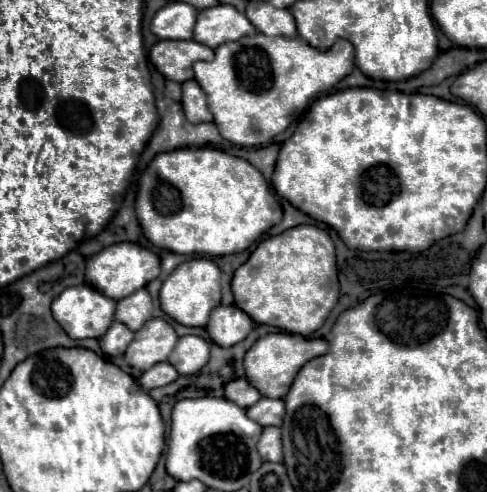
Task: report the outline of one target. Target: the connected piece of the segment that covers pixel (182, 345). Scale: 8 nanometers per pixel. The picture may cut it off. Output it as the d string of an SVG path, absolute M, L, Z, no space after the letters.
M182 336L178 338L176 348L172 350L170 364L180 372L182 376L192 376L200 372L200 368L210 358L210 344L200 336Z

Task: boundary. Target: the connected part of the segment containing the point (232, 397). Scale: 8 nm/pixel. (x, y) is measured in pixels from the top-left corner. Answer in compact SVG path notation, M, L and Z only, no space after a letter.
M244 378L228 382L224 392L226 392L226 398L230 402L238 404L240 408L250 408L252 404L256 404L260 400L260 392L252 384L248 384L248 380L244 380Z

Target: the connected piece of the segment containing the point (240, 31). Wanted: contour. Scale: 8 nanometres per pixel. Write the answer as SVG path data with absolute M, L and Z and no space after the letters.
M218 4L214 8L202 10L194 28L194 40L200 44L208 44L208 48L218 48L220 44L254 34L256 28L252 26L252 22L228 4Z

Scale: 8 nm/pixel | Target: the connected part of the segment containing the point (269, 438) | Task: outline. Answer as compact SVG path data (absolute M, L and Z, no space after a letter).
M264 428L262 438L258 442L258 452L262 460L268 462L282 462L282 440L280 428Z

